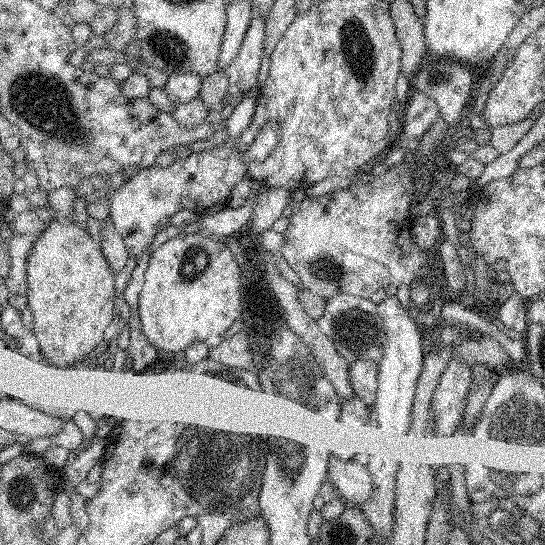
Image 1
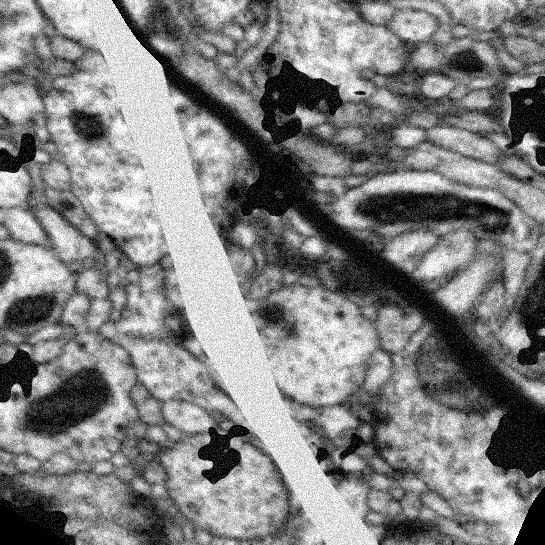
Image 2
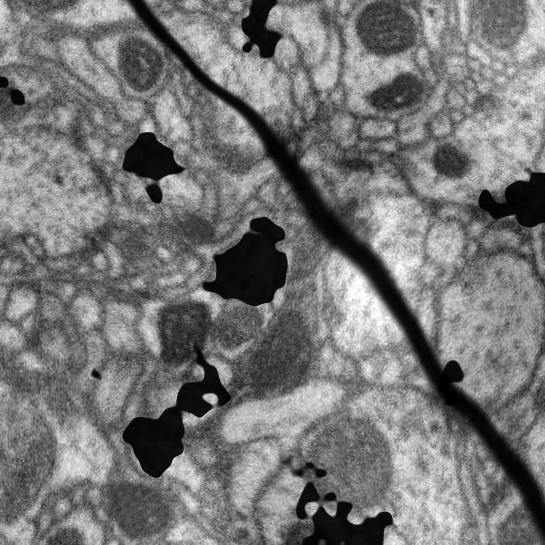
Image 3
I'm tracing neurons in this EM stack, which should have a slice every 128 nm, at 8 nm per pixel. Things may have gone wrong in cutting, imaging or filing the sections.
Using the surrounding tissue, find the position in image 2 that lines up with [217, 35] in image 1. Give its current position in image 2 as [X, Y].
[42, 263]

